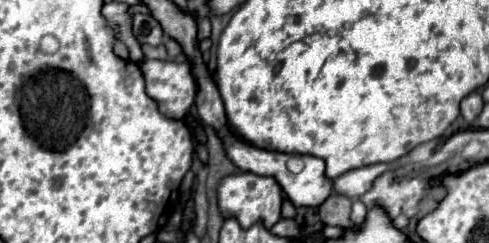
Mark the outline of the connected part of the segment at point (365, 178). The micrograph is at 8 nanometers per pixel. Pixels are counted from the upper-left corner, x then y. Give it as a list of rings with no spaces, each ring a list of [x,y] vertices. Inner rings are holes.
[[[375,164],[375,166],[365,166],[365,168],[357,168],[357,170],[349,170],[345,172],[343,176],[335,178],[333,180],[333,186],[335,186],[335,192],[339,194],[345,194],[349,198],[359,198],[361,194],[365,194],[373,180],[385,172],[389,168],[389,164]]]

